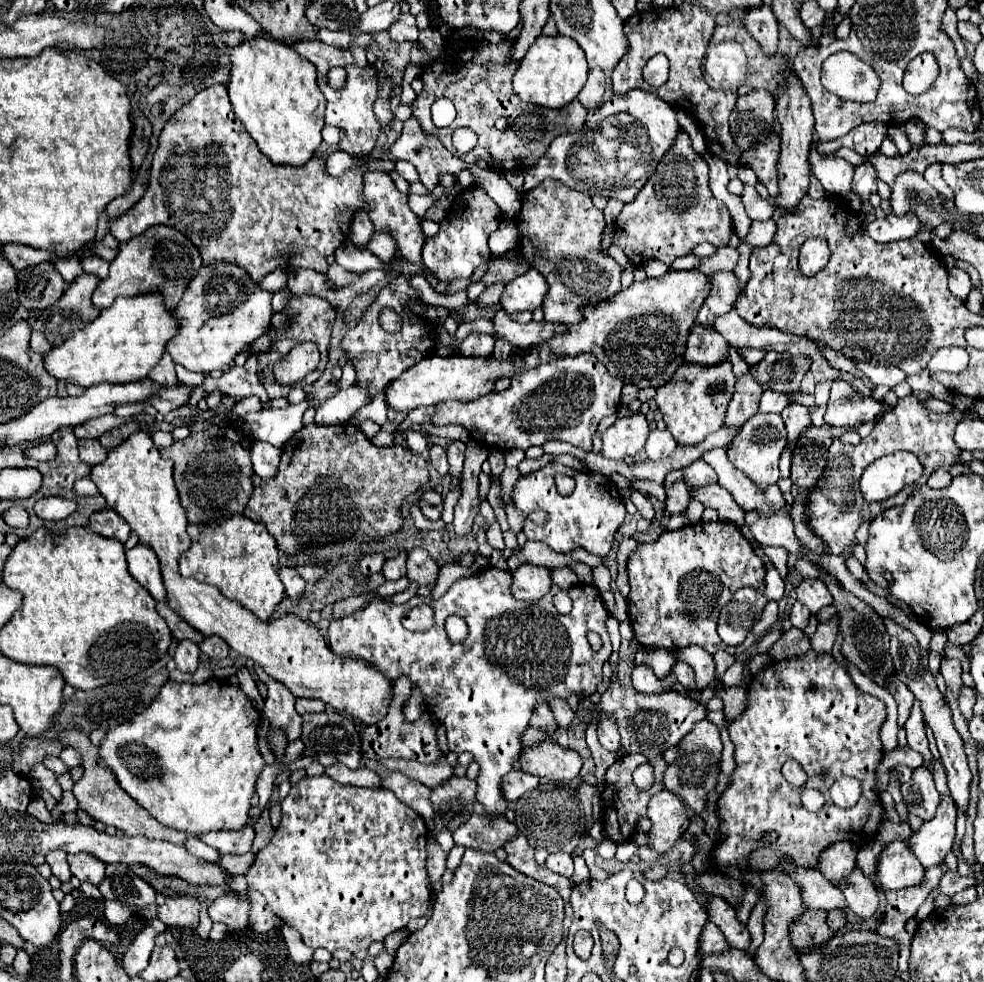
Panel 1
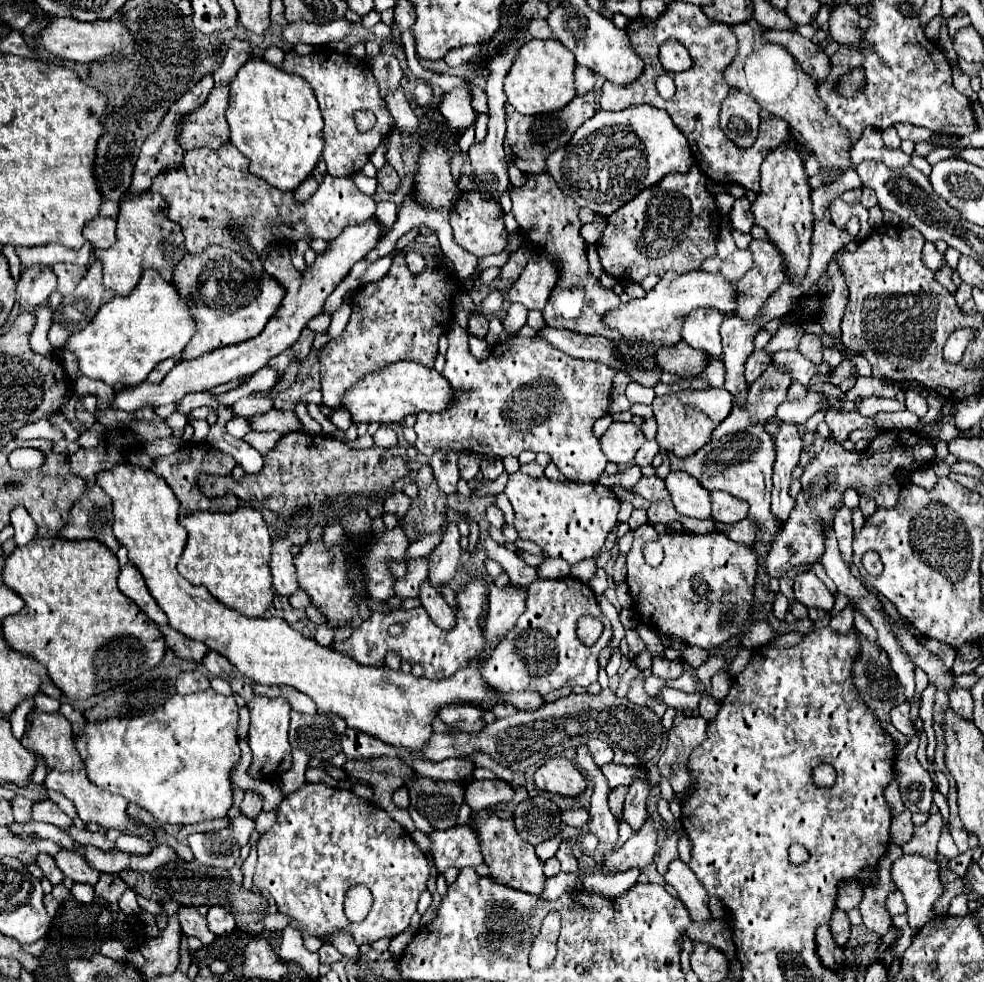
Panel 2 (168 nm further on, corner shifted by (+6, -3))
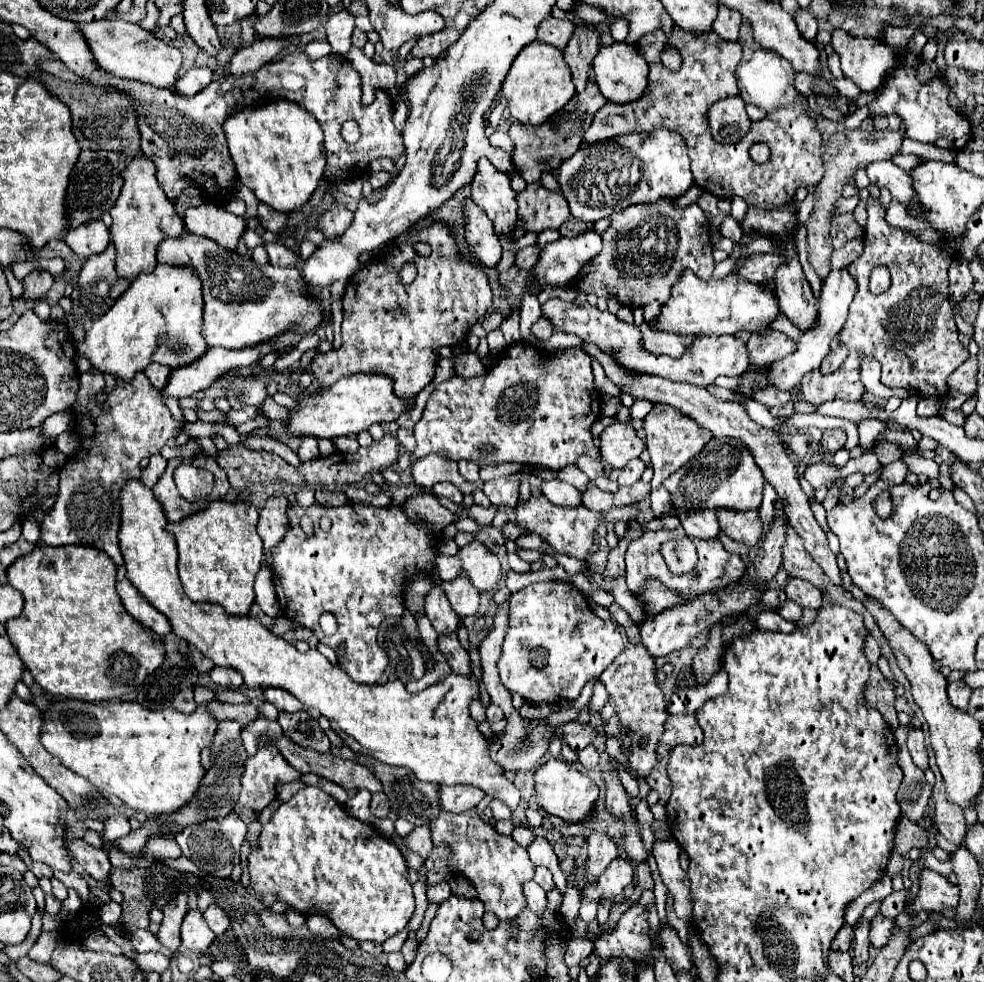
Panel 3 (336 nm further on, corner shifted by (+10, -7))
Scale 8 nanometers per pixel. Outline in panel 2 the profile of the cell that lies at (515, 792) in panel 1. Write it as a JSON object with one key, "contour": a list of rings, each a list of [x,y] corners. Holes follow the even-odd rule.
{"contour":[[[471,780],[465,784],[465,804],[479,812],[483,808],[493,808],[513,798],[513,788],[505,780]]]}

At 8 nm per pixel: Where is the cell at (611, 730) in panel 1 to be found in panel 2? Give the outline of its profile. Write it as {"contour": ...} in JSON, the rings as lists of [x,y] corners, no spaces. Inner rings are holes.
{"contour":[[[589,740],[587,746],[589,746],[589,752],[591,752],[591,756],[593,756],[597,766],[609,764],[613,760],[613,750],[605,742],[601,742],[601,740]]]}

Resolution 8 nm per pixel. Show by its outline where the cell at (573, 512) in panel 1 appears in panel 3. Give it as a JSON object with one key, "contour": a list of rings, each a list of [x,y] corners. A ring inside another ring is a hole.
{"contour":[[[541,494],[541,496],[529,496],[529,500],[519,500],[515,506],[515,514],[517,514],[515,524],[519,528],[539,534],[555,552],[567,554],[575,560],[587,560],[591,554],[591,548],[593,548],[593,536],[595,536],[597,528],[601,526],[605,512],[589,510],[583,504],[575,506],[575,508],[557,506],[557,504],[549,502],[545,498],[545,494]]]}

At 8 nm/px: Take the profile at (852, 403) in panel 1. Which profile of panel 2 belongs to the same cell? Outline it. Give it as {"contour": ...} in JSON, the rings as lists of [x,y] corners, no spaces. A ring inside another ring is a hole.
{"contour":[[[829,410],[827,416],[825,416],[825,422],[827,426],[831,428],[831,438],[837,442],[837,444],[843,444],[849,434],[857,428],[863,428],[863,426],[873,426],[873,422],[857,412],[847,412],[847,410]]]}

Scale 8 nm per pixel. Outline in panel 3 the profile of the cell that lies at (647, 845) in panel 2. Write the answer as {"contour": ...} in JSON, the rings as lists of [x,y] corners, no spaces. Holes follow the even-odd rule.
{"contour":[[[627,856],[615,858],[601,876],[595,878],[593,884],[583,888],[583,894],[587,900],[601,902],[605,898],[617,898],[623,894],[627,886],[631,886],[635,876],[635,868],[631,866],[631,860]]]}

